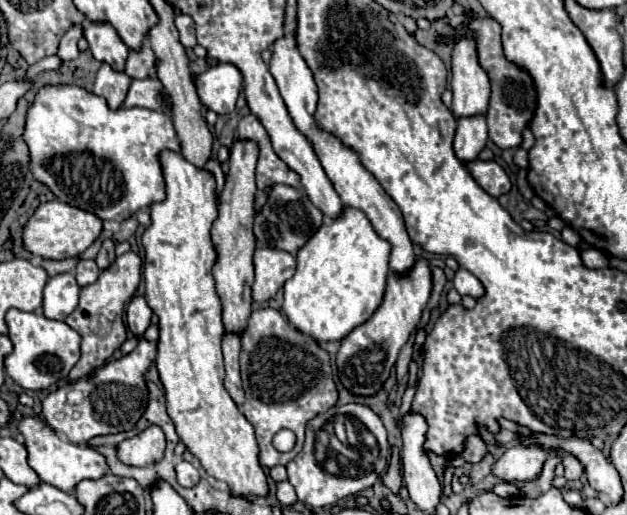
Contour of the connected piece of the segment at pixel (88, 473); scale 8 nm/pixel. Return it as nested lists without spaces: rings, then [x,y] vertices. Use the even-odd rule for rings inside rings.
[[[37,417],[21,419],[19,431],[25,437],[25,447],[29,451],[29,465],[35,469],[35,473],[41,477],[41,481],[45,481],[61,491],[73,493],[73,489],[77,487],[77,481],[101,479],[109,469],[107,459],[97,449],[87,447],[87,445],[73,445],[67,439],[57,437],[57,433],[51,427],[41,425],[37,421]]]

